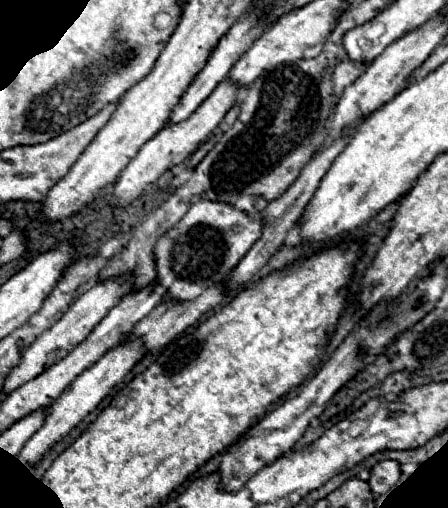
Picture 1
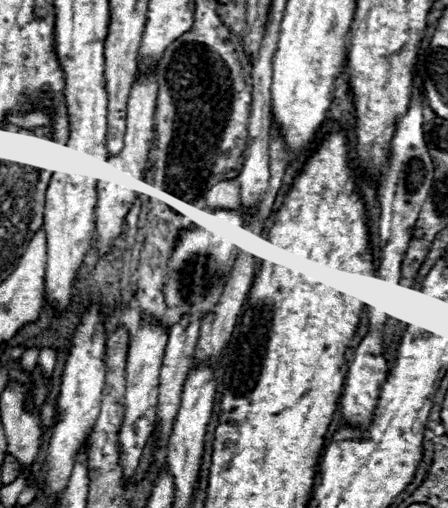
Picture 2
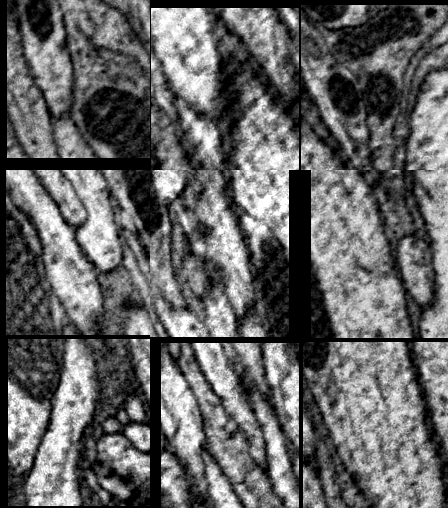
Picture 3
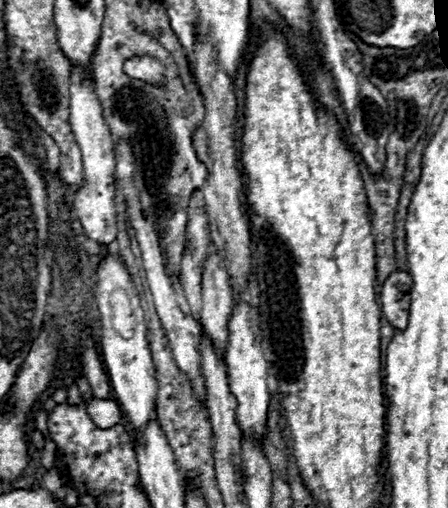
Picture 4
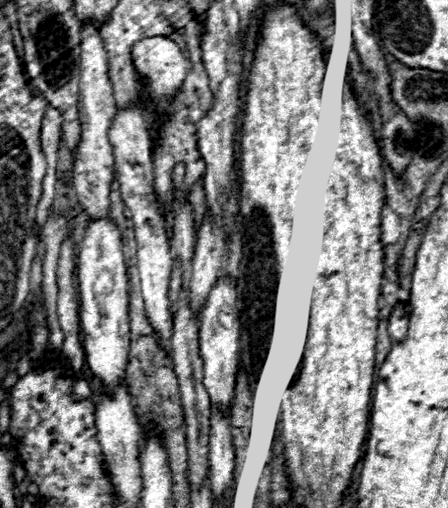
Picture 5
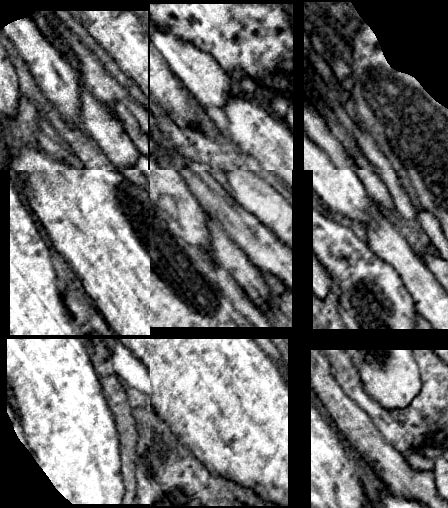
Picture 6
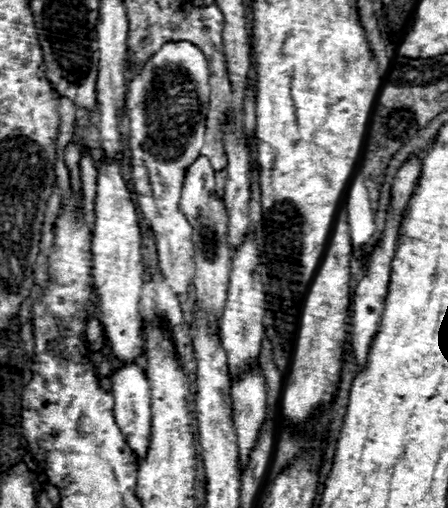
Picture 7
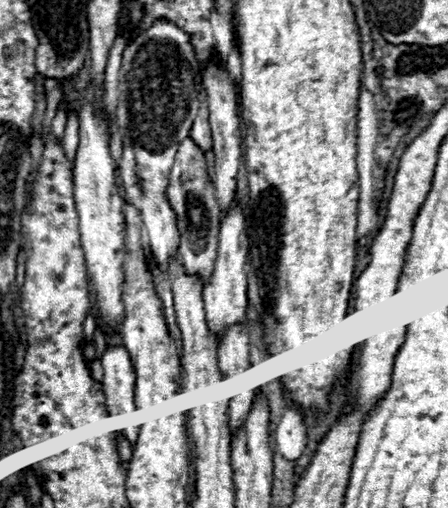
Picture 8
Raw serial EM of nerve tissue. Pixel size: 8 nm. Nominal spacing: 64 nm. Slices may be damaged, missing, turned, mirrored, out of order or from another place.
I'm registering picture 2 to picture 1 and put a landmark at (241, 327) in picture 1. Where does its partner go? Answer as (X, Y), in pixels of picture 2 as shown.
(278, 308)

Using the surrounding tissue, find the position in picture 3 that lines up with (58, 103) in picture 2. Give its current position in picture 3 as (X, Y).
(10, 222)

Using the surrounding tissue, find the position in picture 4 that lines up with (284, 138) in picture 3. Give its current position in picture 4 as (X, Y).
(306, 145)

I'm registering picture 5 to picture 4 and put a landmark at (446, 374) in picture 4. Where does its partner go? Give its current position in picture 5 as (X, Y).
(435, 403)

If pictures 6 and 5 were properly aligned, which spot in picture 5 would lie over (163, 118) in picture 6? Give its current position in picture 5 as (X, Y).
(171, 395)

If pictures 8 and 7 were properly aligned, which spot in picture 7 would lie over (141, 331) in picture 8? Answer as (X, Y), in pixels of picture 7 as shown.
(153, 342)

